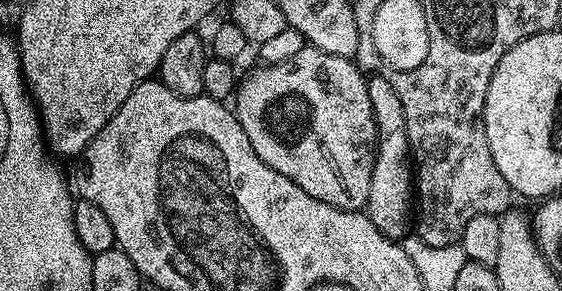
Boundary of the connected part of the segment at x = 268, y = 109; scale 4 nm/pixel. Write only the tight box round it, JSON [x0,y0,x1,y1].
[234,47,378,210]

